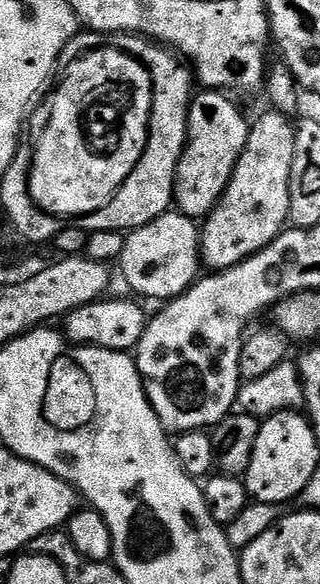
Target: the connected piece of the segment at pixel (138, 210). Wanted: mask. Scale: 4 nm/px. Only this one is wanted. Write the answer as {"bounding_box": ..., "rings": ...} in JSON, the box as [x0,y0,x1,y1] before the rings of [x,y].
{"bounding_box":[85,34,195,232],"rings":[[[111,34],[111,40],[124,50],[137,54],[137,62],[145,72],[153,74],[155,84],[155,114],[153,119],[153,140],[149,142],[149,154],[145,154],[139,170],[129,178],[129,194],[117,198],[117,210],[109,214],[97,214],[97,222],[85,222],[85,230],[119,230],[132,232],[146,226],[151,220],[170,213],[175,202],[177,189],[177,169],[189,140],[189,107],[195,97],[195,74],[174,51],[156,43],[152,38],[142,38],[140,34]]]}

